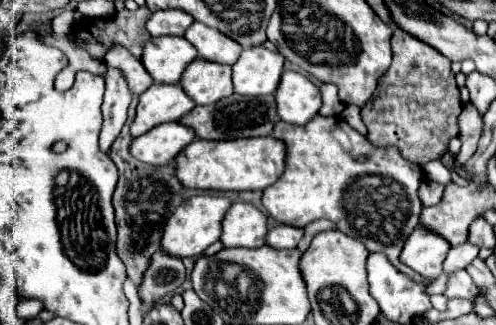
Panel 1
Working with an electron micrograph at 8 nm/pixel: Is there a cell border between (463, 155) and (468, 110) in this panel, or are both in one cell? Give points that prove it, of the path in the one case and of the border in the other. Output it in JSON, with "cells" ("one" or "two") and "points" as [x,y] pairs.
{"cells":"one","points":[[475,138]]}

